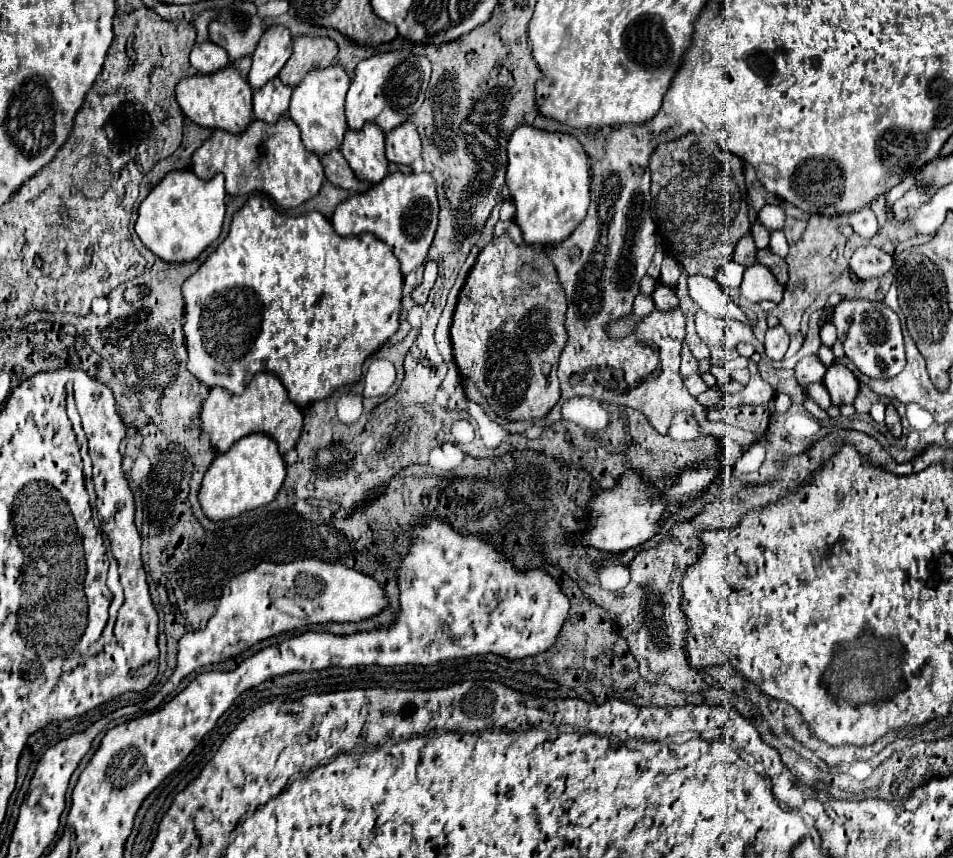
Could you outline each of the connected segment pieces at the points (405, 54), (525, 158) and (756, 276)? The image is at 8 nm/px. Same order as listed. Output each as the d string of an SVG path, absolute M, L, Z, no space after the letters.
M389 51L361 61L355 69L355 77L347 93L345 109L349 127L353 131L359 131L365 123L375 123L385 133L389 133L397 125L409 121L409 117L421 107L425 99L429 77L429 59L423 55L415 55L411 51Z
M521 125L513 131L507 151L507 187L517 207L515 223L523 233L523 241L527 245L557 245L565 241L575 231L575 227L585 219L589 209L589 155L585 153L583 145L573 135L545 133L541 129Z
M755 263L745 269L743 283L741 283L741 295L753 303L759 303L763 299L781 303L783 287L777 283L777 279L767 267Z

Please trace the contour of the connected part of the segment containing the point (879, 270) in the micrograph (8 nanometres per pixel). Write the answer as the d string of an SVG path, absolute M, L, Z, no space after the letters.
M865 245L853 253L849 267L859 279L875 279L875 277L885 275L893 267L893 255L877 247Z

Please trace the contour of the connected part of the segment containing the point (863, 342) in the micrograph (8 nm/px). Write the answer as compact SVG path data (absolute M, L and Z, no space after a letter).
M841 299L833 309L833 325L837 337L845 347L845 355L857 365L861 373L873 379L891 379L905 367L905 347L901 323L893 309L883 301L867 299Z

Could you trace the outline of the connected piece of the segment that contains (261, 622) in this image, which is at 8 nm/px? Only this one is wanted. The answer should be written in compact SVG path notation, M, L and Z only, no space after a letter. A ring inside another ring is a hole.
M297 559L289 563L263 561L227 583L219 607L205 629L191 631L181 637L177 669L151 699L151 711L159 707L159 703L181 683L181 679L201 665L221 661L223 655L233 657L267 637L295 631L305 625L329 621L359 623L379 615L387 605L387 595L377 579L341 563L327 563L321 559ZM311 579L321 581L321 585L317 587Z

